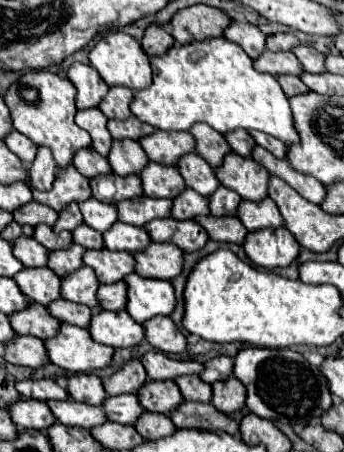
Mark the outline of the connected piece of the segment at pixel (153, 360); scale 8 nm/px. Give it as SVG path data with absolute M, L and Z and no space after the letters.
M147 351L141 357L143 367L147 369L149 379L163 381L163 379L177 379L181 375L199 375L203 371L203 363L187 359L173 359L161 351Z

